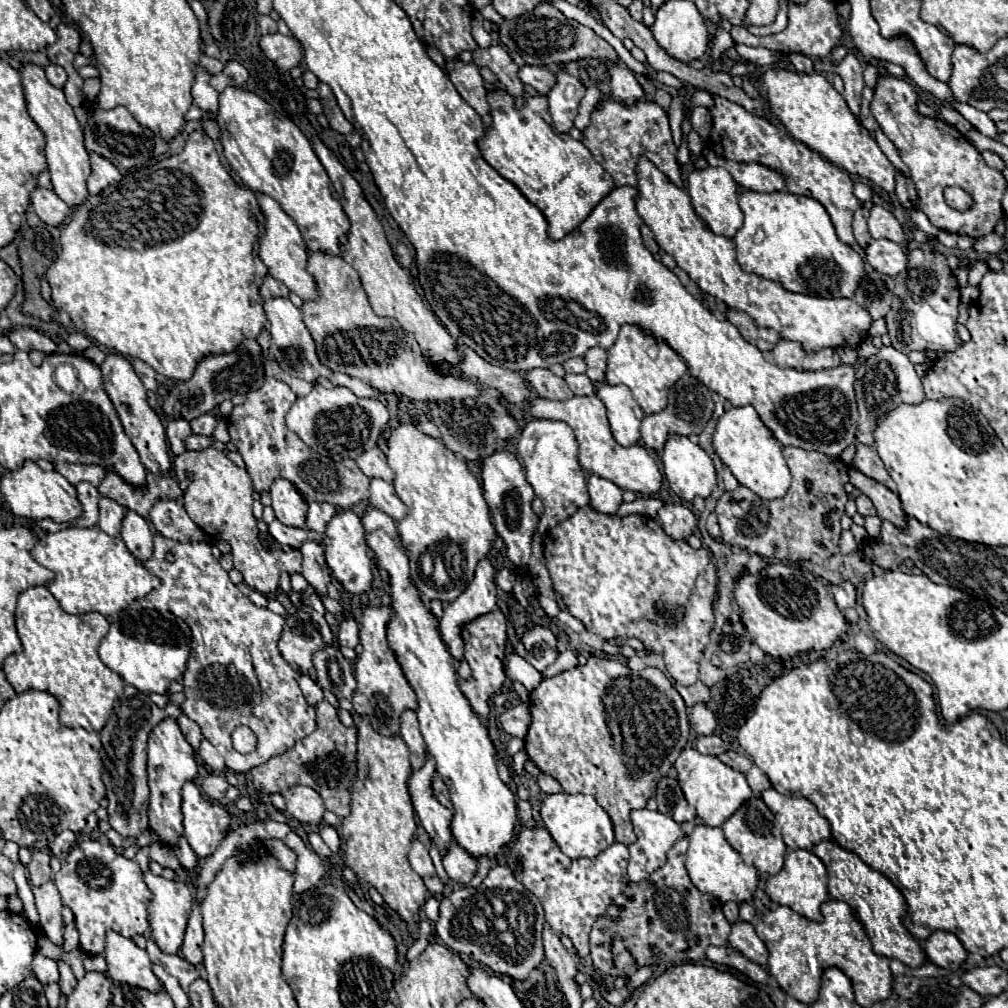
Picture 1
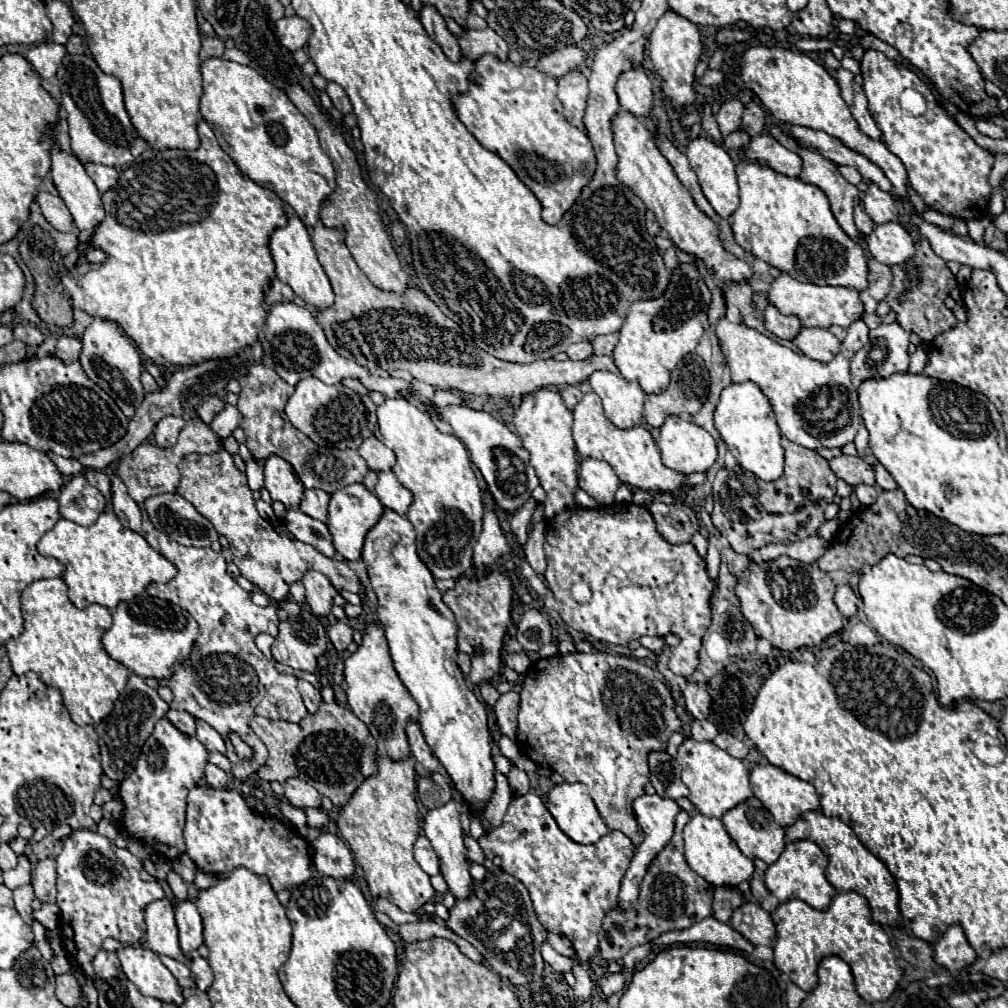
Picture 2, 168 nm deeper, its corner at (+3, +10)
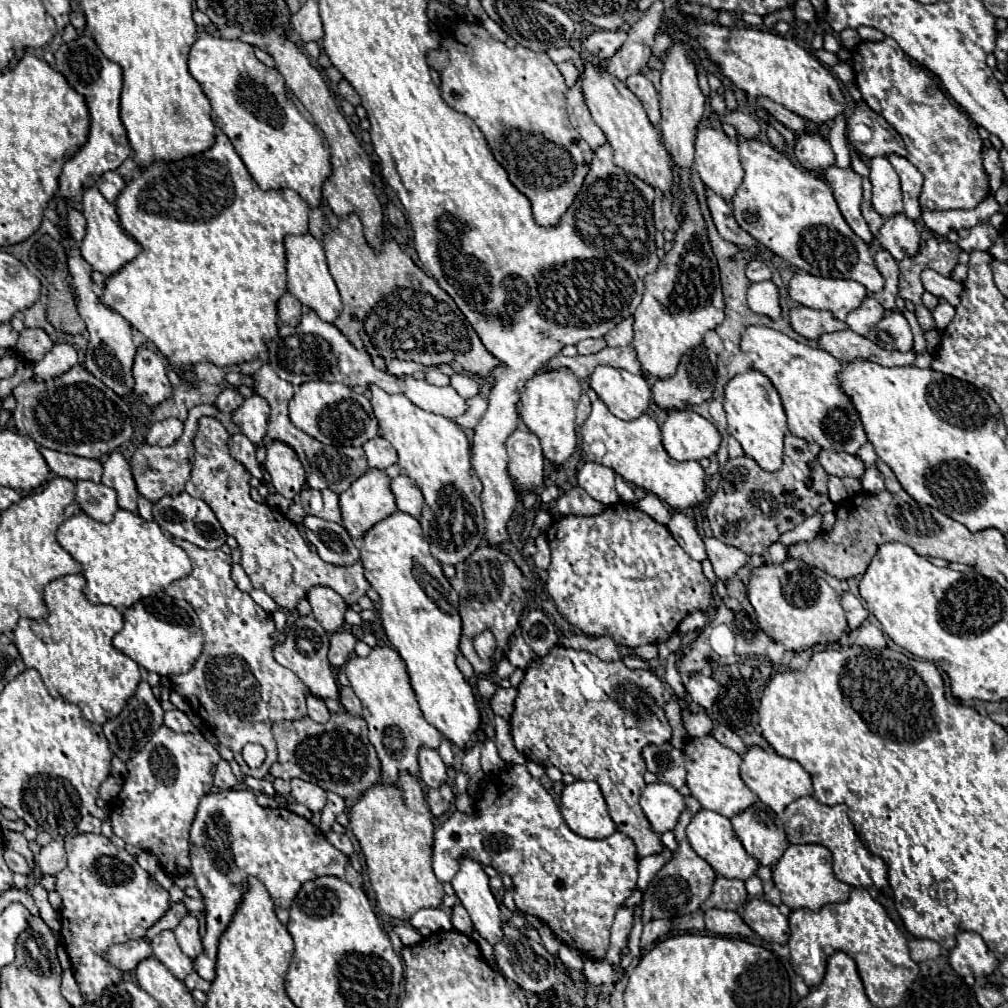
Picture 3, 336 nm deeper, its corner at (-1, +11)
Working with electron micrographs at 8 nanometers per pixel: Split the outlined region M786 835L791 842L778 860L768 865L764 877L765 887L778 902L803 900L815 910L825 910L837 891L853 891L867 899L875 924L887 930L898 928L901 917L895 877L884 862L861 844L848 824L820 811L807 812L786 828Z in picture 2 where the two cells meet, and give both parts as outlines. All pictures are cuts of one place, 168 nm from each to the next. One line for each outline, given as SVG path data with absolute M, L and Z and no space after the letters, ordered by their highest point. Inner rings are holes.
M820 811L807 812L800 816L795 824L786 828L786 835L791 841L811 840L815 842L828 859L825 877L829 884L840 892L853 891L861 894L867 899L869 908L871 908L873 922L887 930L898 928L901 922L899 911L899 891L895 882L895 877L884 862L871 854L853 829L836 817L824 816Z
M811 840L791 841L786 845L778 860L768 865L764 877L765 887L780 903L794 899L803 900L815 910L825 910L830 906L833 896L838 891L829 884L825 877L827 865L827 856L815 842Z

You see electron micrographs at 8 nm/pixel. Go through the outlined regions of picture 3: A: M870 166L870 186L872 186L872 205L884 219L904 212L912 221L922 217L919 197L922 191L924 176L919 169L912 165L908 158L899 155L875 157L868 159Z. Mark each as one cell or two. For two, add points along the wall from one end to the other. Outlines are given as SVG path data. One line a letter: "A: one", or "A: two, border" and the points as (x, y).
A: two, border (886, 157), (886, 160), (898, 177), (904, 211)

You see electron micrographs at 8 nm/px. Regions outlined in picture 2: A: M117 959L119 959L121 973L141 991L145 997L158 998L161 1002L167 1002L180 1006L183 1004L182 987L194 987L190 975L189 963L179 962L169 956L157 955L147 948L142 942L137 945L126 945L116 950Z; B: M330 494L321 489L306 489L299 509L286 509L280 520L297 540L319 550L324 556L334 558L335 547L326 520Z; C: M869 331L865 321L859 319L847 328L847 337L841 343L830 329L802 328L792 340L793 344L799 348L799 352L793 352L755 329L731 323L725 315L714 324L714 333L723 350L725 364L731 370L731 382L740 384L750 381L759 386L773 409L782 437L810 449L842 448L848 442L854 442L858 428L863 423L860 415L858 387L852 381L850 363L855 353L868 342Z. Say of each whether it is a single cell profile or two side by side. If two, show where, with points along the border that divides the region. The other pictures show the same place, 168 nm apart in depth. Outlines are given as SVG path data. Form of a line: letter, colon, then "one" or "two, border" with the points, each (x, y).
A: two, border (159, 955), (158, 959), (181, 987)
B: two, border (299, 509), (312, 517), (325, 523)
C: two, border (842, 343), (837, 353), (829, 361), (818, 361), (799, 351)

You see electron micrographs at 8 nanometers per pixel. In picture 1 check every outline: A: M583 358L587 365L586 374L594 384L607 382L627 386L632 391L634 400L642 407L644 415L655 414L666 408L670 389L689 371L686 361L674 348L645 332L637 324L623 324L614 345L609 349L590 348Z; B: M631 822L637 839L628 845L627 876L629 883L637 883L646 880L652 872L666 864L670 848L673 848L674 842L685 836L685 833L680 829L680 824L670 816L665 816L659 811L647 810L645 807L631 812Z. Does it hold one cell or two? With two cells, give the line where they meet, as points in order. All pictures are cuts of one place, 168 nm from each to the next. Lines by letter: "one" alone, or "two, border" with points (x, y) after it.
A: two, border (607, 349), (606, 365), (605, 381)
B: one

